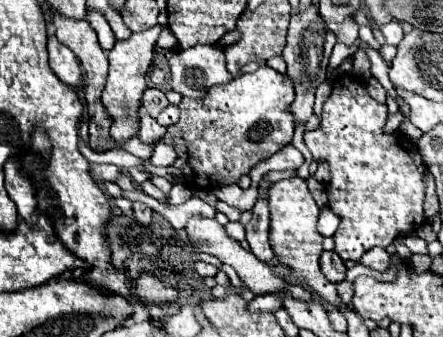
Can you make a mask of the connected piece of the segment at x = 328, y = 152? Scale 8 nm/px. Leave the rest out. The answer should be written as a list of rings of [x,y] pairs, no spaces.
[[[353,75],[335,79],[333,91],[323,105],[321,125],[315,131],[305,133],[305,145],[309,147],[315,161],[327,161],[331,167],[331,181],[325,191],[329,197],[329,209],[339,215],[341,223],[335,233],[335,251],[345,261],[361,261],[363,253],[371,247],[387,247],[397,235],[413,233],[425,221],[423,197],[425,197],[425,175],[427,167],[419,155],[415,143],[411,143],[400,131],[383,133],[387,119],[387,105],[377,103],[369,97],[365,83]]]

